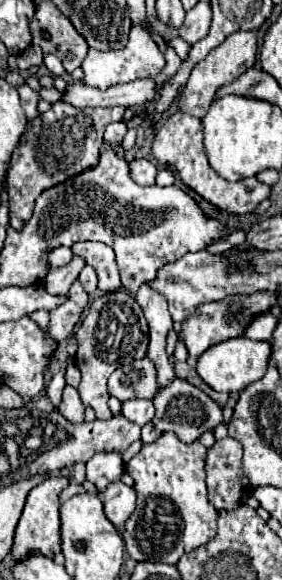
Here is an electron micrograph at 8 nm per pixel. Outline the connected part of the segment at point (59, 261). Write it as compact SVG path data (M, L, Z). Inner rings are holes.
M57 247L49 253L49 265L51 267L63 267L73 259L73 251L69 247Z

